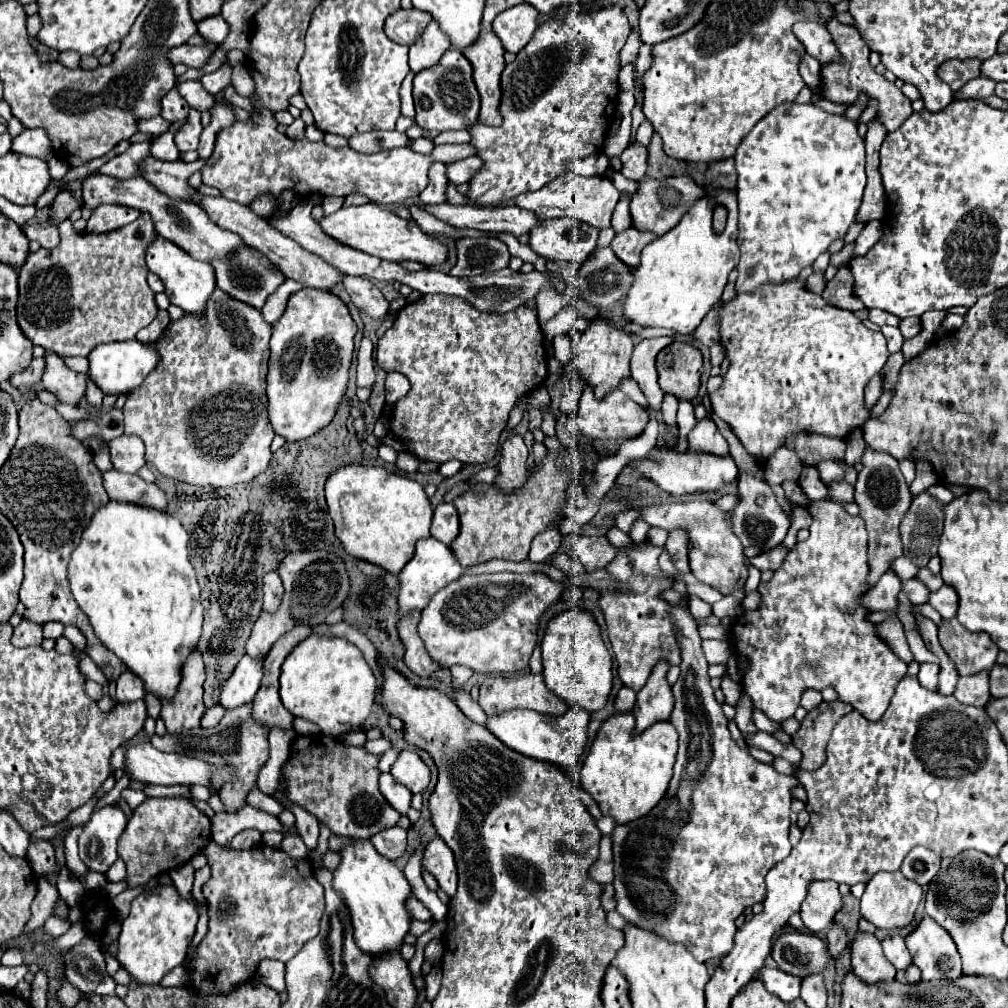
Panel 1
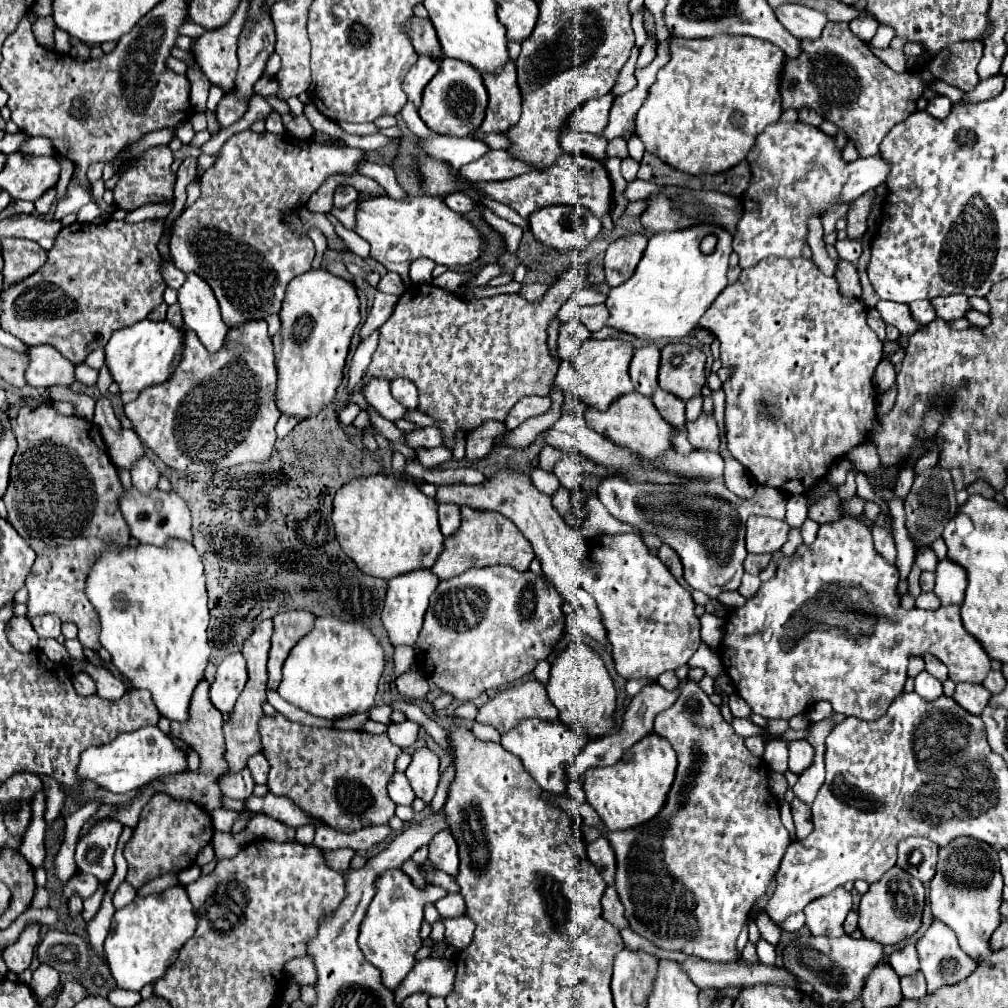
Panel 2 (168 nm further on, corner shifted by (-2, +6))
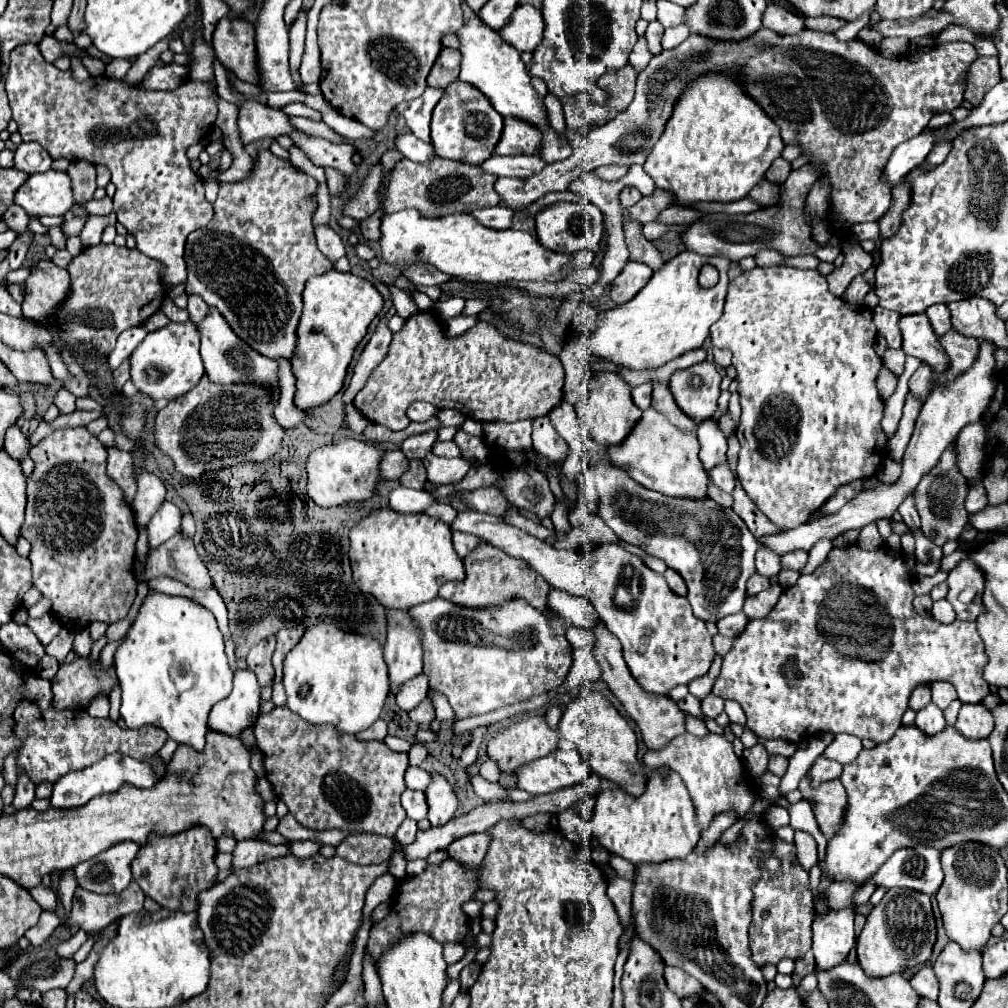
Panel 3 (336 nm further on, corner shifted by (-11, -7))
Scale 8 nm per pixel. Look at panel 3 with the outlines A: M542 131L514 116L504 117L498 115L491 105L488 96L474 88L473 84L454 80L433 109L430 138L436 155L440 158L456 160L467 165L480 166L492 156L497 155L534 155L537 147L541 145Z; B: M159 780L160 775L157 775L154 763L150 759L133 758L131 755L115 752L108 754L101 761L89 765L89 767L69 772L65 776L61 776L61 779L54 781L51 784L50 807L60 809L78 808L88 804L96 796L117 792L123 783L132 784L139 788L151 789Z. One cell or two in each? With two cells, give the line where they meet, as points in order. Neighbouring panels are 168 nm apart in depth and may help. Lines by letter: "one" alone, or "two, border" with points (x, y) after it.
A: two, border (504, 117), (499, 139), (494, 145), (494, 152)
B: one

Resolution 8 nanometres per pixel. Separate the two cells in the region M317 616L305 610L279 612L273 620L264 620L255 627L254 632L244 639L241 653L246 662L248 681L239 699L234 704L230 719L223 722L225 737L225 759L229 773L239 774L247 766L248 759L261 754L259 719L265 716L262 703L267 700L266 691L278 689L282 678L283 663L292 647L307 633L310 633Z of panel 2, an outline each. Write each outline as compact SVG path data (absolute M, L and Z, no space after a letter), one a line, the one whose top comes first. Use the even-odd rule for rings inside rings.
M305 610L279 612L273 619L273 633L267 661L267 690L278 689L283 663L292 647L310 633L317 616Z
M264 620L255 627L254 632L244 639L241 653L246 662L248 681L239 699L234 704L230 719L223 722L225 737L225 759L228 763L229 773L239 774L247 766L248 759L255 754L261 754L261 741L259 733L259 719L265 716L262 703L267 700L267 661L271 647L273 633L273 620Z

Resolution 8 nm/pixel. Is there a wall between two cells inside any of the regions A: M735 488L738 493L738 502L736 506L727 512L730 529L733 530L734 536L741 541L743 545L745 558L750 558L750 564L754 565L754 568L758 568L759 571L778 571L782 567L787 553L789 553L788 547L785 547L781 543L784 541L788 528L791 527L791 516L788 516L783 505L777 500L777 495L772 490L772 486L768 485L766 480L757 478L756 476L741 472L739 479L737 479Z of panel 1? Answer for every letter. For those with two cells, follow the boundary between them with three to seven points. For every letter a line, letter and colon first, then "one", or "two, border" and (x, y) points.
A: two, border (781, 544), (768, 551), (759, 552), (750, 558)

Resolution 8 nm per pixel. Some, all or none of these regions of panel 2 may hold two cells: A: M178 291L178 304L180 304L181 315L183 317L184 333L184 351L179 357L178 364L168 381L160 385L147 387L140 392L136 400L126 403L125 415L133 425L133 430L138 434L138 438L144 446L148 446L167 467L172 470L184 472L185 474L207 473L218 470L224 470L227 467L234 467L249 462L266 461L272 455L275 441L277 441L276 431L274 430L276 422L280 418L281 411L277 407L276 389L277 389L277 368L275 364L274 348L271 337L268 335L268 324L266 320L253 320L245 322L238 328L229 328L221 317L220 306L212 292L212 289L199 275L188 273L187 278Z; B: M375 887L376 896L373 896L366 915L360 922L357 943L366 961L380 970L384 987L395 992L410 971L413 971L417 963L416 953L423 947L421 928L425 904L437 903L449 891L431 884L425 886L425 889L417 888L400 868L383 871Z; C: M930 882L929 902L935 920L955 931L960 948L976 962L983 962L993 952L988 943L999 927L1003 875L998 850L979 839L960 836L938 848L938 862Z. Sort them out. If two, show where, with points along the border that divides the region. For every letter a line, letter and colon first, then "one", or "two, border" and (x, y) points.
A: two, border (229, 328), (225, 334), (223, 344), (216, 352), (209, 351), (191, 330), (185, 330)
B: one
C: one

